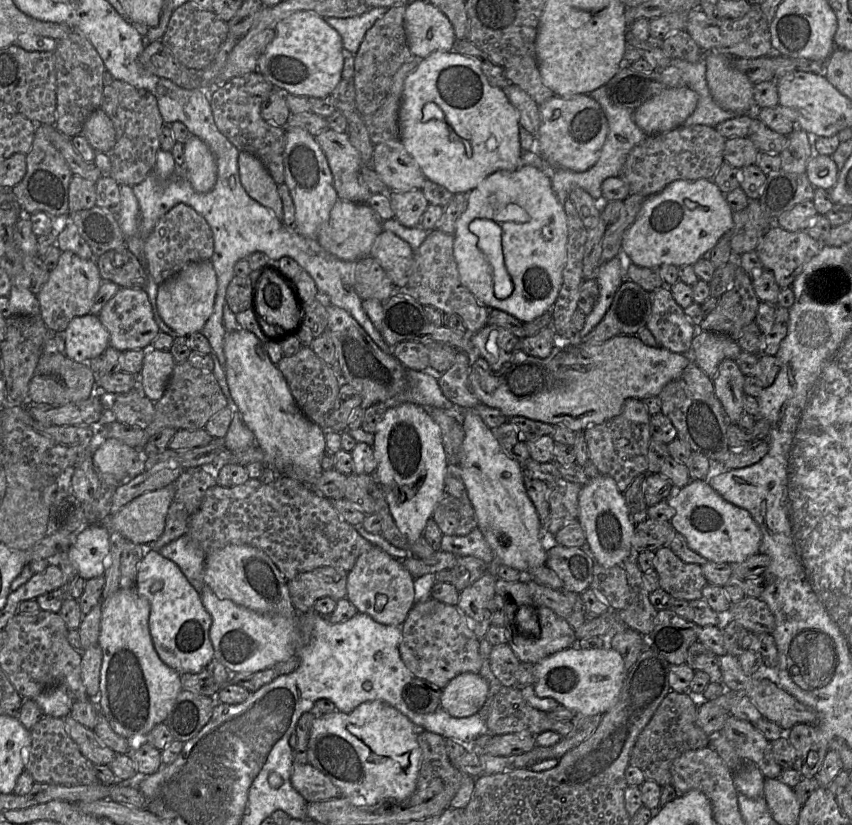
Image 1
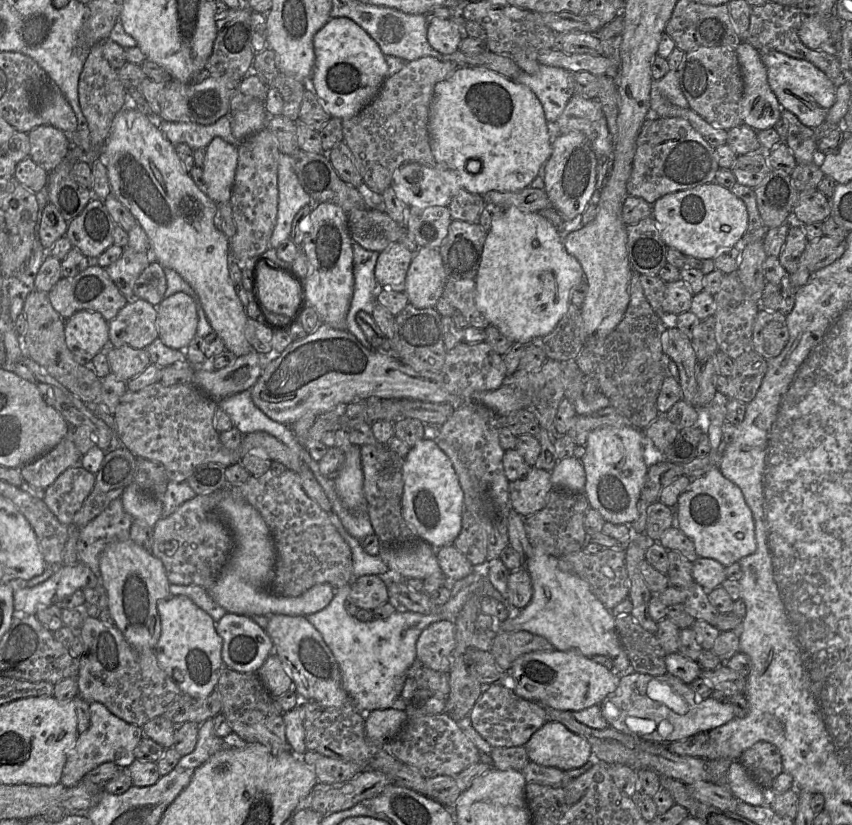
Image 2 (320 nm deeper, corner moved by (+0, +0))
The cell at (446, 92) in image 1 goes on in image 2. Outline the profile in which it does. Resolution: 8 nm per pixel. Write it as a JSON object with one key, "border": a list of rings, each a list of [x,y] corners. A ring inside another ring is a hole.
{"border":[[[458,67],[455,72],[447,79],[437,83],[434,88],[434,96],[430,108],[430,144],[433,156],[439,165],[448,168],[463,168],[471,159],[478,159],[482,162],[482,169],[479,173],[475,174],[476,177],[460,171],[450,171],[454,174],[460,175],[460,182],[466,187],[466,190],[473,194],[484,195],[489,191],[499,192],[518,192],[527,188],[532,181],[538,176],[539,169],[543,163],[546,163],[551,155],[551,138],[549,133],[549,123],[547,122],[542,105],[535,95],[535,93],[526,85],[515,82],[513,79],[508,79],[496,72],[483,69],[483,68],[466,68]]]}

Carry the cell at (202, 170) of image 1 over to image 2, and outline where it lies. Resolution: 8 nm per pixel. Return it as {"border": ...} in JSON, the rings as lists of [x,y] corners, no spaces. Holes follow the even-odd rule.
{"border":[[[220,137],[206,147],[202,166],[205,194],[216,204],[230,202],[238,165],[238,148]]]}

